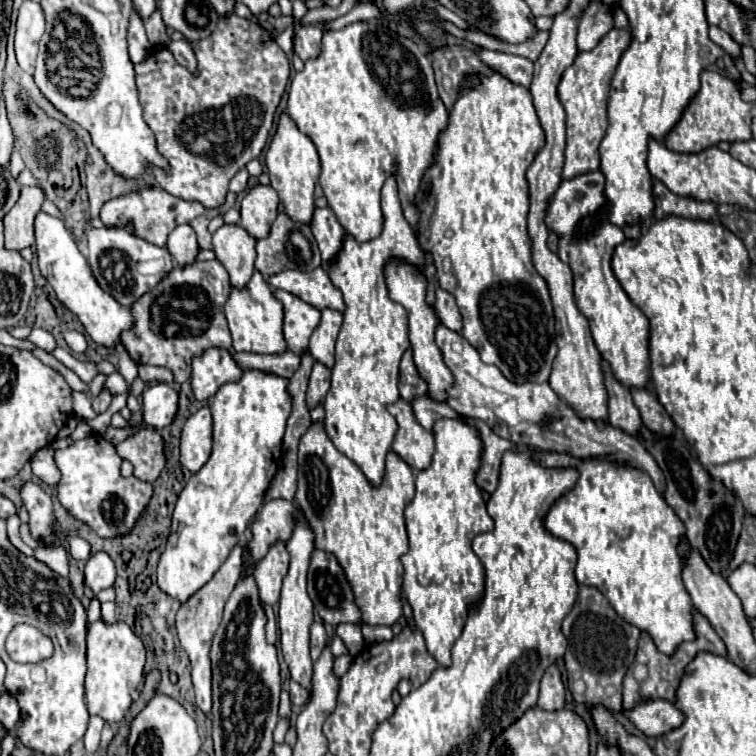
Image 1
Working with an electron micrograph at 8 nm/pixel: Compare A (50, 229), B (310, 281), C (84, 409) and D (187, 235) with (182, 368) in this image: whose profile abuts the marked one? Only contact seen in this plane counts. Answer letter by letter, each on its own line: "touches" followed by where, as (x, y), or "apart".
A: touches (128, 327)
B: apart
C: apart
D: touches (184, 265)

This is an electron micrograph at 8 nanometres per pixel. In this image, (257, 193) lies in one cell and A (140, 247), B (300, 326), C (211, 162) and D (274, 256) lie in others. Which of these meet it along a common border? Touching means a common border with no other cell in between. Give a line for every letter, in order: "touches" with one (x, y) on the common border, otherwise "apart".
A: apart
B: apart
C: apart
D: touches (270, 227)

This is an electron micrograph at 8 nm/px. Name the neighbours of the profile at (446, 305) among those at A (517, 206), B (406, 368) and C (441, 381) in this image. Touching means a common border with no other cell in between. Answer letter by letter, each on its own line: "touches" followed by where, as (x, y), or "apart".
A: touches (455, 303)
B: apart
C: touches (436, 313)

